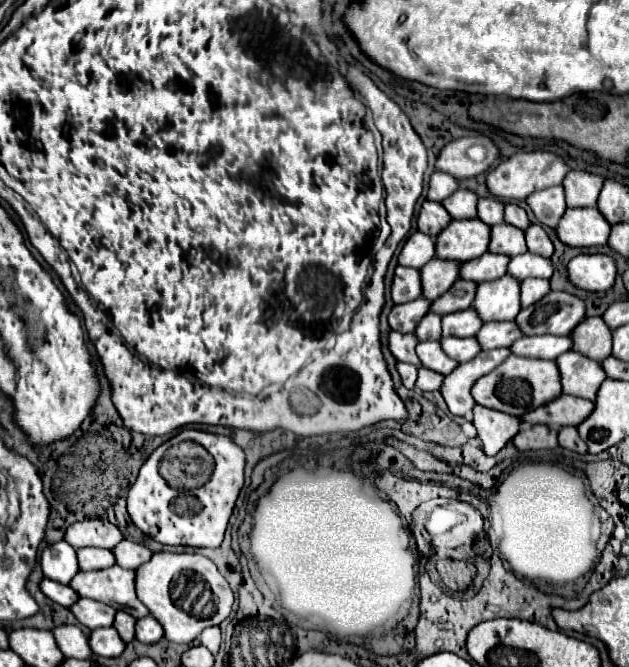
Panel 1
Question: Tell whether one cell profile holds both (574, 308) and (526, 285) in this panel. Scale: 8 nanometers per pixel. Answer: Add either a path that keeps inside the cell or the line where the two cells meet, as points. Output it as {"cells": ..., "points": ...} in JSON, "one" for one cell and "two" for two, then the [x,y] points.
{"cells":"two","points":[[522,307],[527,307],[531,304],[537,303],[537,300],[541,300],[541,298],[543,296],[546,296],[550,291]]}

